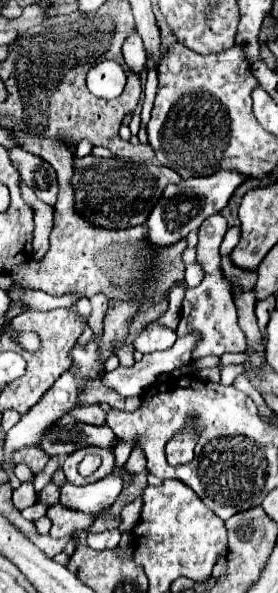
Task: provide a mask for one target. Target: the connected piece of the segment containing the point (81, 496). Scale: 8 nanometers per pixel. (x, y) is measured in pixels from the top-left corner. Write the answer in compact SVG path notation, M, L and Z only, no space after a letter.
M110 474L98 480L96 484L88 486L72 486L66 482L60 488L60 504L70 510L94 514L104 508L110 508L120 492L122 492L122 478L118 474Z

